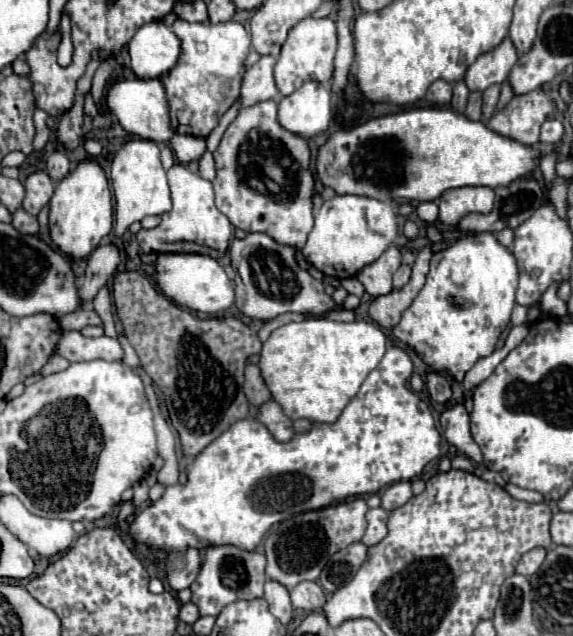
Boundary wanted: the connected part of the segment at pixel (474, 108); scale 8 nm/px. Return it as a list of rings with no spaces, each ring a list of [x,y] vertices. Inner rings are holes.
[[[471,93],[471,95],[469,95],[469,103],[467,103],[465,115],[467,115],[469,119],[481,121],[481,93]]]

